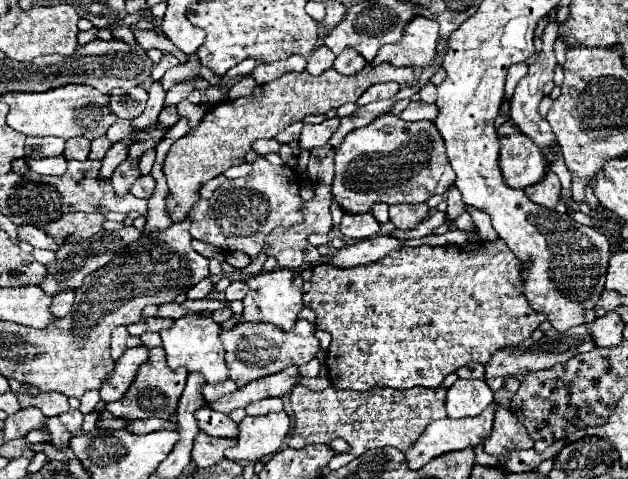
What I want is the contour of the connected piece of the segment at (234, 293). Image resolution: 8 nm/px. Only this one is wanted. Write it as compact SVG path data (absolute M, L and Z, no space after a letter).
M231 281L231 285L225 289L225 299L233 301L233 299L245 299L247 295L247 285L245 281Z

